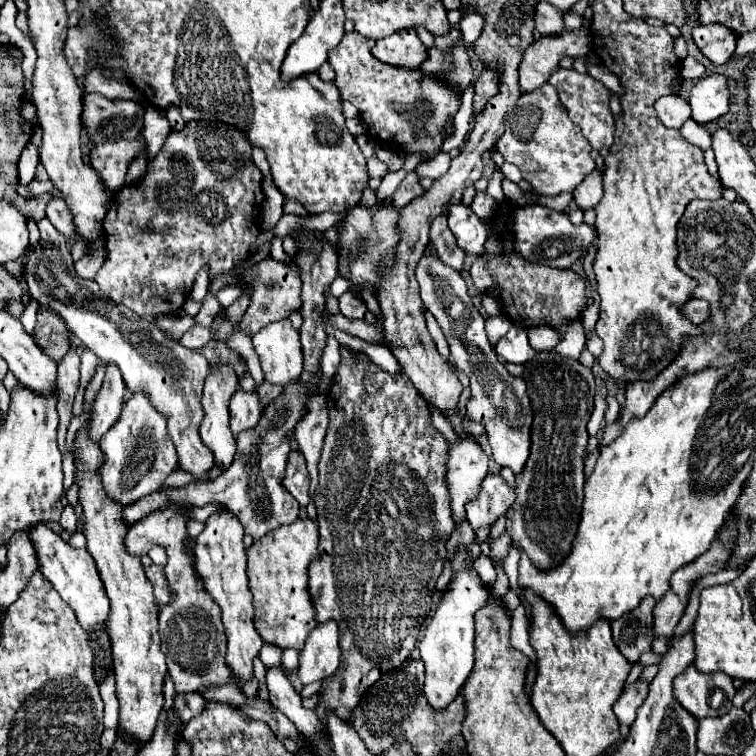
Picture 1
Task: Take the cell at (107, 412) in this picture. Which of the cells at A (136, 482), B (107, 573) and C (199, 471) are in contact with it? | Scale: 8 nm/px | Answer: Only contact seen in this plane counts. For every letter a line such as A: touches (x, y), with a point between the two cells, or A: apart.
A: touches (116, 419)
B: touches (89, 433)
C: touches (121, 374)

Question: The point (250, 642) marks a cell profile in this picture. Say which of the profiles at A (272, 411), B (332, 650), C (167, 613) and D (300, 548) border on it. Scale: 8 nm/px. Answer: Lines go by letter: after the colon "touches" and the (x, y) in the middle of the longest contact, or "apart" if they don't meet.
A: touches (236, 518)
B: apart
C: touches (220, 616)
D: touches (252, 599)

